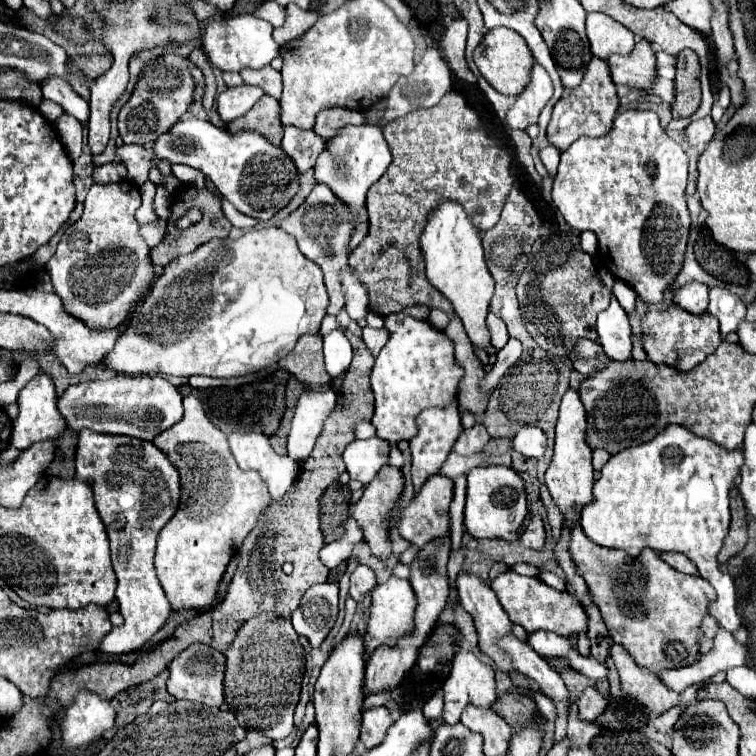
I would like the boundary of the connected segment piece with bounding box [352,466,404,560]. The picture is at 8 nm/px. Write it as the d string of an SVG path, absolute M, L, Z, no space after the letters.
M382 466L382 472L376 474L376 478L364 488L362 498L354 504L352 508L352 518L360 524L362 532L364 532L364 542L370 546L372 554L380 560L386 560L392 554L392 546L388 540L388 528L390 528L390 512L392 508L396 508L396 502L400 500L404 492L404 476L398 468L392 466Z

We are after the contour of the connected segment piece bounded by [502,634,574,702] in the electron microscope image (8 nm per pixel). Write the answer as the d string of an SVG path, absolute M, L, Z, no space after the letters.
M510 634L506 636L506 640L502 640L502 648L510 652L510 658L514 660L514 668L520 674L532 678L540 686L542 694L546 694L556 702L574 702L560 674L552 670L550 664L540 654L536 654L528 642Z

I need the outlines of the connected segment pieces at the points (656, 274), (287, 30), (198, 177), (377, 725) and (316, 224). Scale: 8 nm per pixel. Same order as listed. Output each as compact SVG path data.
M626 110L616 116L610 134L580 138L562 152L552 198L572 228L592 230L598 236L598 262L618 280L628 282L646 304L656 304L664 300L664 292L668 292L678 278L686 254L690 236L690 212L684 196L686 176L688 156L682 146L662 130L658 116L650 110Z
M290 4L286 9L286 24L273 31L273 39L280 47L294 38L300 38L318 20L316 10L302 10L296 4Z
M174 164L172 166L172 172L184 182L184 184L190 184L194 188L206 188L206 178L202 172L186 166L186 164Z
M384 706L372 708L372 710L364 710L362 728L360 728L360 740L364 742L364 746L368 750L376 748L384 740L384 736L386 736L386 732L388 732L392 722L394 720L390 718L390 712Z
M318 184L312 194L306 198L306 202L292 212L286 220L282 220L280 228L284 228L288 234L292 234L298 240L300 252L314 260L322 272L324 272L324 282L328 288L330 296L330 306L328 314L338 314L344 308L344 292L342 292L342 278L340 270L348 264L348 246L354 234L354 228L350 228L350 208L342 204L326 184Z

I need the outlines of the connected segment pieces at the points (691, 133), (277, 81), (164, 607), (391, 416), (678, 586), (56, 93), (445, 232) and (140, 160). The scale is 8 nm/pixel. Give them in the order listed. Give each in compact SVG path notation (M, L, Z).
M706 116L706 118L702 118L702 120L692 122L684 132L686 132L688 144L692 144L694 148L704 148L704 146L712 140L714 130L716 130L716 126L714 126L712 118Z
M264 66L264 68L258 68L258 70L244 68L244 70L240 70L240 76L244 78L246 84L260 86L266 94L270 94L270 96L274 96L274 98L280 98L282 76L280 76L280 72L274 70L272 66Z
M80 430L76 478L90 482L98 514L106 526L112 548L112 566L118 576L116 600L120 604L120 614L124 616L124 624L106 634L100 650L106 654L128 654L142 648L172 612L152 560L156 536L174 516L180 502L180 474L152 442Z
M406 318L380 350L372 368L372 392L376 396L372 424L376 436L392 444L402 440L410 442L418 432L416 418L424 408L448 408L458 400L460 378L462 366L454 360L454 344L450 344L450 338L428 320Z
M576 520L572 528L570 552L576 562L578 574L586 580L594 602L598 604L608 632L616 644L622 644L638 666L650 670L654 676L666 668L684 668L698 660L698 636L702 618L708 614L708 604L714 600L716 592L702 576L688 576L670 568L654 550L646 548L640 556L628 556L624 550L610 550L588 540Z
M60 76L46 78L42 82L42 92L44 92L44 98L60 104L64 108L64 112L72 114L82 124L88 122L88 118L90 118L90 106L88 106L88 102L82 100L82 96L78 96L78 92L74 92L70 88L70 84L62 82Z
M442 202L428 218L426 230L420 238L424 260L426 260L426 276L434 288L438 288L454 306L456 316L462 320L464 330L476 348L490 348L490 332L486 328L486 314L490 306L490 298L494 294L494 278L488 272L482 240L478 228L470 222L464 208L456 202Z
M126 144L126 146L120 146L116 150L116 156L124 162L124 166L128 168L128 178L142 186L146 180L148 180L148 172L150 172L150 164L154 160L154 152L144 148L144 146L138 146L138 144Z

